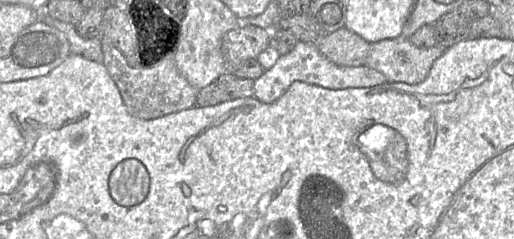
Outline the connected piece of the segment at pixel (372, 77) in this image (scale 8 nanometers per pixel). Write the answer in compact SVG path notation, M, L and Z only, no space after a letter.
M298 41L288 54L281 55L277 62L253 83L254 96L263 103L277 101L294 82L305 82L327 89L366 88L377 86L387 81L379 71L360 65L355 67L339 66L321 54L316 45Z

